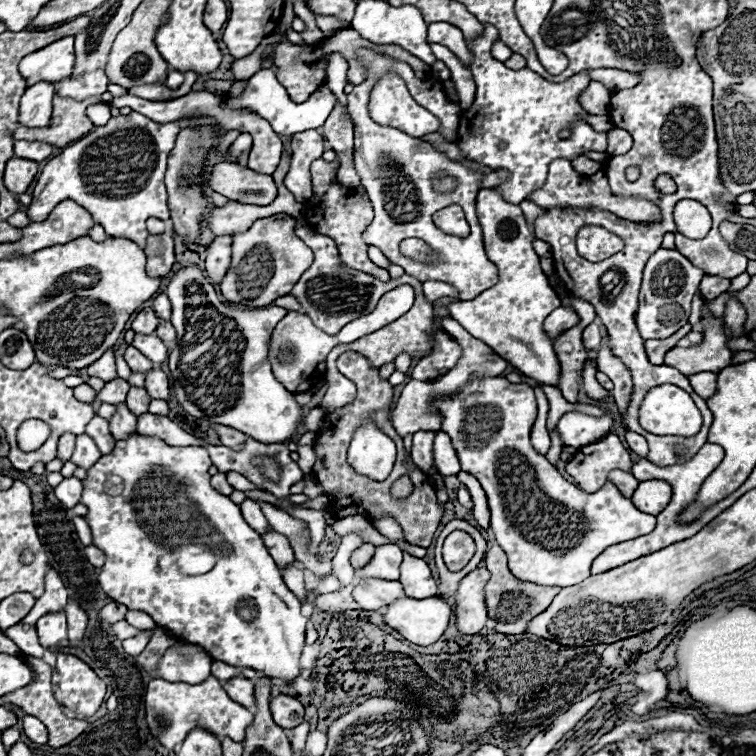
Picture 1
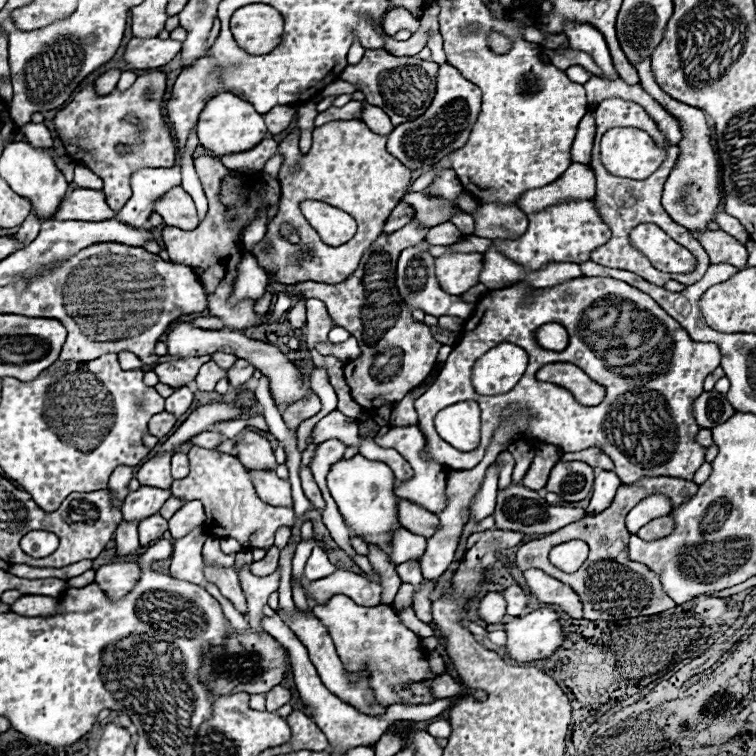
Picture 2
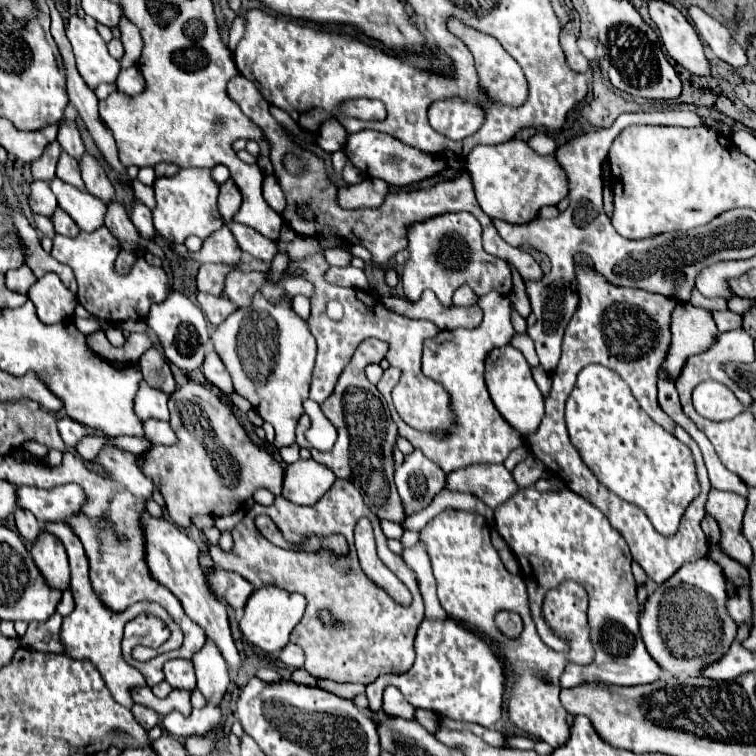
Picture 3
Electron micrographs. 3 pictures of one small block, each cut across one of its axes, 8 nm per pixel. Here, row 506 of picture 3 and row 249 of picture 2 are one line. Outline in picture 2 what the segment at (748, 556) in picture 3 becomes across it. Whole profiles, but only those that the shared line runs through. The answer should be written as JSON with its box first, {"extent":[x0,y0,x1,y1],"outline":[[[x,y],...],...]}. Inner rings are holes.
{"extent":[692,230,748,269],"outline":[[[708,230],[706,234],[698,234],[698,232],[692,232],[698,236],[700,244],[704,244],[712,264],[714,262],[720,262],[720,264],[732,264],[736,268],[742,269],[747,264],[748,252],[736,238],[732,238],[730,234],[722,232],[722,230]]]}

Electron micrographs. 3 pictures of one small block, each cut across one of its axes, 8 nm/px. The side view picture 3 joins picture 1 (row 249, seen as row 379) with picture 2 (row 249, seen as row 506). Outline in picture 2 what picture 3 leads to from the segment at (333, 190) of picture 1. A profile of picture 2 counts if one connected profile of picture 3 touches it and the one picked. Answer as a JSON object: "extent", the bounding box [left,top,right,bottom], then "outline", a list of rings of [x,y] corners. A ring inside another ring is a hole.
{"extent":[286,220,442,410],"outline":[[[414,220],[390,236],[382,234],[376,244],[362,256],[356,272],[340,284],[300,282],[286,286],[290,296],[324,300],[334,324],[346,328],[354,338],[358,338],[362,356],[358,360],[346,362],[344,378],[350,386],[354,402],[358,402],[362,408],[378,410],[384,404],[398,404],[410,390],[414,390],[428,378],[436,364],[436,356],[442,344],[434,340],[426,324],[412,320],[410,310],[400,300],[394,286],[396,260],[400,252],[424,240],[428,230],[430,228],[424,228],[420,226],[420,222]],[[386,298],[394,302],[386,304]]]}

